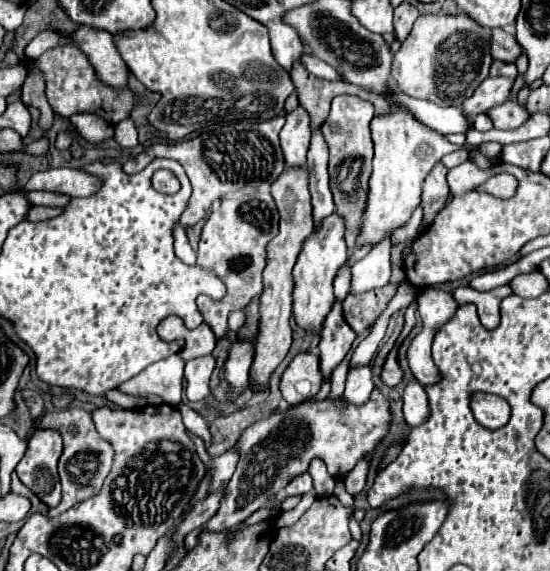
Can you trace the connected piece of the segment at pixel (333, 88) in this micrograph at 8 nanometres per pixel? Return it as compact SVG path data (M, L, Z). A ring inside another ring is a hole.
M294 62L290 76L296 86L300 106L308 112L308 116L312 120L312 130L322 126L322 122L328 116L330 102L338 94L356 94L356 96L368 100L374 105L375 116L386 115L390 112L389 104L382 96L372 96L370 92L366 92L358 86L352 86L348 82L342 82L342 80L334 80L334 82L320 80L316 76L304 72L304 68L300 68L300 62Z

